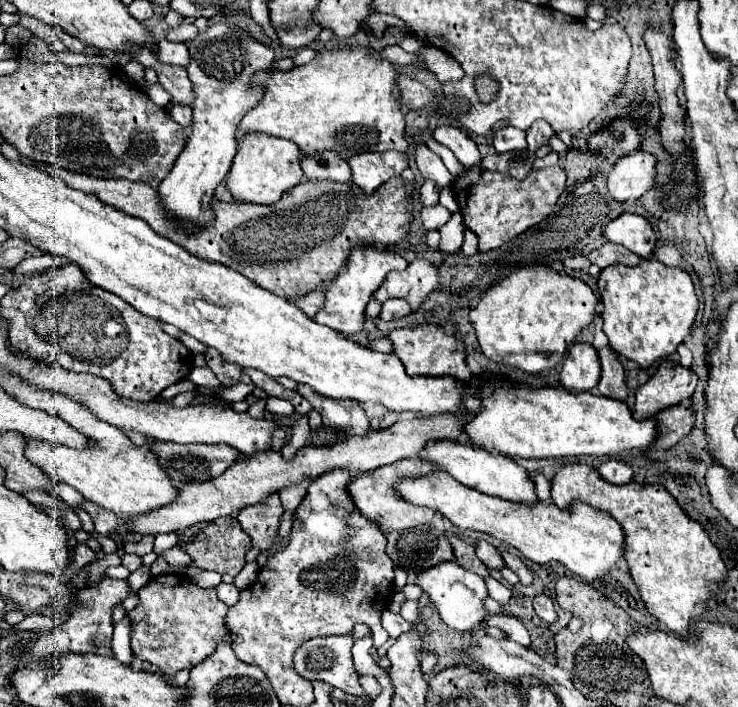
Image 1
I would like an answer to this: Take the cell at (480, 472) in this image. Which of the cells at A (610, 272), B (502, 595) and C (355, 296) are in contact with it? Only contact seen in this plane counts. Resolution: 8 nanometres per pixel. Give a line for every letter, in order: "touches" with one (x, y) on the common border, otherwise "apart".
A: apart
B: apart
C: apart

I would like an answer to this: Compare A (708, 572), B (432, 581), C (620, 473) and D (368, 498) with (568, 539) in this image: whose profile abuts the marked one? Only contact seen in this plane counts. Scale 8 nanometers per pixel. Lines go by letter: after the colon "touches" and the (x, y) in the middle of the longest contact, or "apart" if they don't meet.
A: touches (598, 510)
B: apart
C: apart
D: touches (408, 500)

